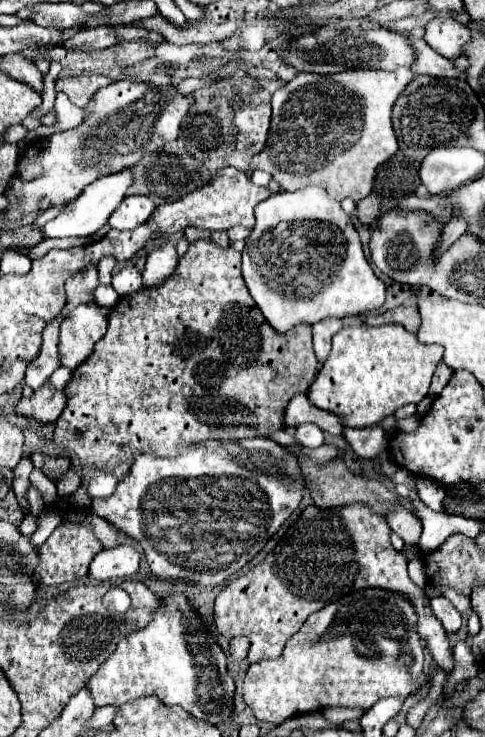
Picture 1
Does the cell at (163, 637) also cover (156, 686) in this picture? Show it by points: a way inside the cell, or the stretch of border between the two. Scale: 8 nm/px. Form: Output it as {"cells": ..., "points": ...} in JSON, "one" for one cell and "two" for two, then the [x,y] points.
{"cells":"one","points":[[160,662]]}

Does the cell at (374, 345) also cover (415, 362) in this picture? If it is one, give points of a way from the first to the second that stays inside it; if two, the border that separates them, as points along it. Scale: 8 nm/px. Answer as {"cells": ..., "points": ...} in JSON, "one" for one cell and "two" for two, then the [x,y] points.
{"cells":"one","points":[[392,362]]}

